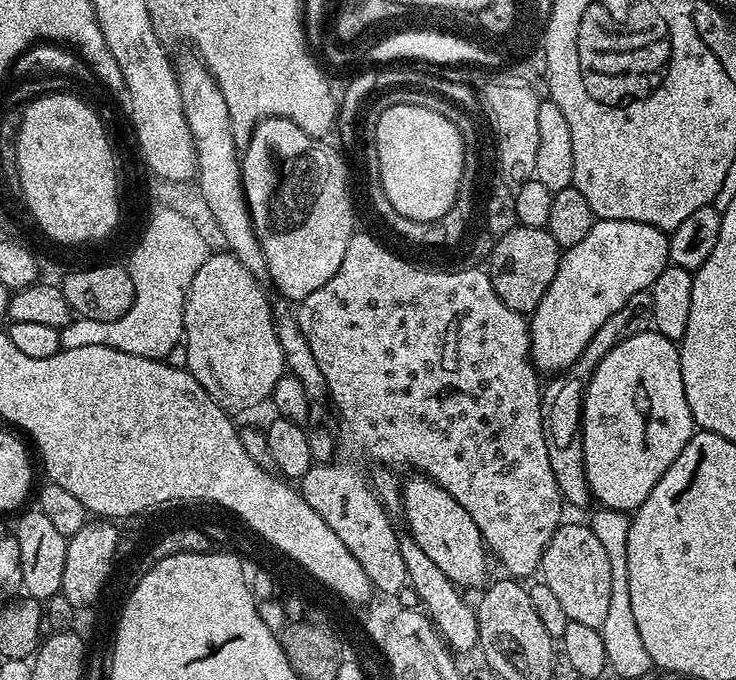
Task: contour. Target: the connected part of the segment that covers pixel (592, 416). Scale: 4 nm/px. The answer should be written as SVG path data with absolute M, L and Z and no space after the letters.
M655 330L634 334L634 338L626 338L614 346L587 377L580 429L586 482L592 491L592 500L616 512L635 513L642 502L646 502L650 490L658 486L658 478L662 478L662 474L670 470L674 458L682 454L694 431L686 390L682 386L679 347Z

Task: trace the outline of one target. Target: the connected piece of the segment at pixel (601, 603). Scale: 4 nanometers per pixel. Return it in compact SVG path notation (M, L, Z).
M561 523L542 554L538 576L558 597L568 621L582 622L582 626L598 629L606 622L606 609L610 607L610 562L606 550L598 543L598 538L594 538L587 523Z

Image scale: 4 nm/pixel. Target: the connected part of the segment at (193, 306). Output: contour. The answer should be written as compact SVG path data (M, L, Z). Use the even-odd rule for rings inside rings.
M221 250L221 252L213 251L206 258L206 262L202 262L202 266L198 266L198 274L194 274L194 282L190 282L188 293L186 294L186 302L184 303L184 339L182 341L182 352L184 348L185 360L183 360L183 363L186 365L188 373L208 391L210 398L214 398L214 402L218 402L221 408L229 414L244 412L247 408L256 408L263 400L265 403L271 397L274 386L278 384L278 378L282 378L286 374L282 346L278 344L276 323L272 317L273 301L271 299L268 300L269 289L267 287L264 289L260 284L263 284L261 277L250 274L250 270L246 270L246 266L242 266L242 262L231 252L227 250Z

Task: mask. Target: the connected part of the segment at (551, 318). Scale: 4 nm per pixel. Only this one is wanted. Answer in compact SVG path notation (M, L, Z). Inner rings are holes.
M596 220L593 223L590 234L586 234L586 238L582 238L582 242L578 242L578 246L567 249L560 257L560 265L554 274L554 282L550 282L550 290L546 290L546 294L542 294L542 302L538 302L538 306L530 314L530 331L532 333L532 363L536 365L536 371L540 374L559 374L567 372L571 369L572 363L582 354L582 350L586 350L586 346L590 342L590 338L594 338L594 334L598 334L598 326L602 326L602 322L606 322L606 318L610 318L610 314L618 314L618 310L622 310L622 306L626 306L626 302L630 302L630 298L634 298L634 294L639 292L647 292L652 287L652 283L658 278L658 274L662 274L662 270L668 267L670 261L668 259L668 236L661 228L654 226L646 226L642 222L622 222L621 220Z

